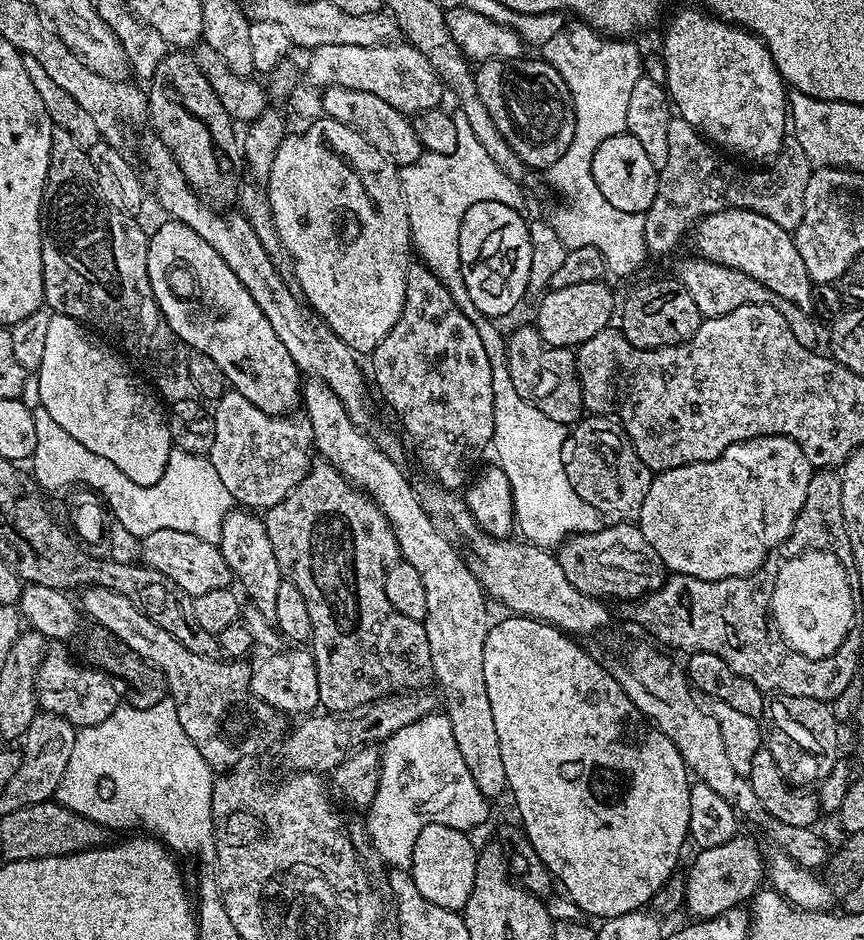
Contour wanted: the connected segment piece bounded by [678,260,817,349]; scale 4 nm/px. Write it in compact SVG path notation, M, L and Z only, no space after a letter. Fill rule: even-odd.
M688 260L682 261L678 279L690 292L690 298L694 300L704 318L730 314L730 310L738 310L738 306L747 304L774 306L774 310L778 310L778 314L782 314L782 318L786 318L790 331L793 332L794 338L798 338L798 342L802 342L802 346L811 349L817 347L816 328L812 325L811 320L813 317L809 313L803 312L798 306L794 306L794 302L786 302L786 298L782 298L778 294L774 294L774 290L762 286L762 282L754 282L754 278L741 272L735 272L732 268L711 262L695 263L691 264Z

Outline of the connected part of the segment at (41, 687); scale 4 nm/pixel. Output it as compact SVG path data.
M53 643L44 655L36 679L37 705L45 712L58 714L58 718L66 718L66 722L73 724L77 730L98 726L98 722L106 722L106 718L110 718L110 714L121 707L121 685L102 670L89 668L83 662L75 664L64 648L67 647L63 643Z

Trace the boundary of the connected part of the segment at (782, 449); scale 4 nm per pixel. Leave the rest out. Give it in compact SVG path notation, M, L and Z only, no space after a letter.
M756 436L752 440L743 440L734 446L730 446L718 458L713 460L678 466L653 475L650 490L640 507L638 527L641 534L646 538L646 542L650 542L650 546L654 546L658 558L664 563L664 567L669 573L678 576L693 576L703 580L721 580L731 576L750 576L759 573L763 569L760 567L763 566L764 559L768 556L768 551L775 544L776 547L783 545L784 539L792 533L796 516L802 510L802 502L806 502L806 490L810 486L813 471L812 463L808 461L806 454L802 454L798 442L794 442L790 438L785 436Z

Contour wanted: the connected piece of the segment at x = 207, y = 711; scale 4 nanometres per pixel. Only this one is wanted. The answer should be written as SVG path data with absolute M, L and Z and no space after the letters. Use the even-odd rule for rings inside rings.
M94 586L83 589L79 596L81 613L87 619L89 616L95 627L110 630L110 634L126 642L130 650L153 664L166 677L170 698L176 704L182 728L213 768L226 755L252 760L259 752L281 743L286 732L285 717L253 696L252 668L249 665L229 662L224 658L199 656L194 654L194 650L186 650L178 638L166 634L166 630L162 630L158 622L150 622L150 618L146 618L146 614L134 606L130 598L122 598L122 594L114 594L114 590Z

